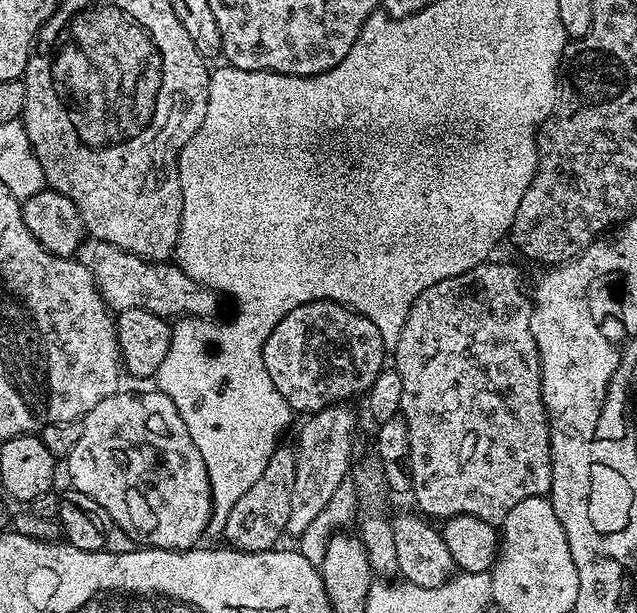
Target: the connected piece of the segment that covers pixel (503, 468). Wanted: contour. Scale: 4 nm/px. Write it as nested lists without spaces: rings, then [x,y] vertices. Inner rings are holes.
[[[487,261],[478,264],[477,267],[470,271],[465,271],[462,275],[453,275],[444,281],[436,281],[436,285],[428,285],[428,289],[424,289],[424,293],[420,293],[420,297],[416,297],[416,301],[412,305],[412,309],[408,313],[408,317],[404,321],[404,329],[400,329],[400,341],[392,348],[392,365],[400,373],[400,385],[404,389],[404,397],[402,398],[401,416],[406,420],[408,429],[410,430],[410,481],[412,484],[412,496],[418,502],[417,510],[423,516],[442,515],[441,517],[449,517],[452,515],[475,515],[484,521],[495,525],[501,524],[506,515],[520,501],[532,497],[533,495],[546,495],[550,489],[550,425],[546,418],[546,406],[542,404],[542,366],[538,360],[538,350],[534,348],[534,338],[530,332],[530,309],[531,304],[528,302],[528,295],[522,292],[522,287],[518,284],[518,275],[506,263],[493,263]]]

